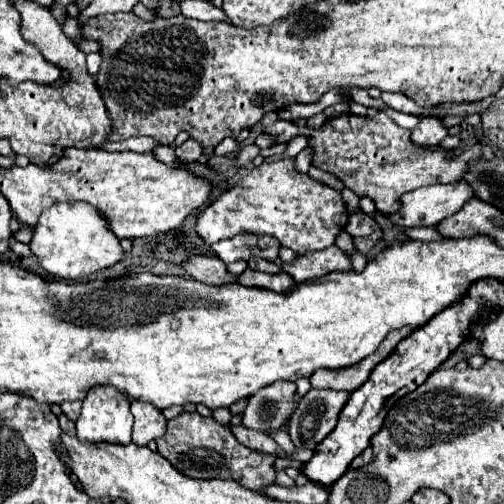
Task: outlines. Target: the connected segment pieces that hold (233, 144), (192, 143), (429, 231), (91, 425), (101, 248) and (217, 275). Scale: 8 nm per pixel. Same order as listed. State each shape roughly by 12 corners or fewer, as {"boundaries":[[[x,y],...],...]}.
{"boundaries":[[[228,138],[216,146],[214,154],[224,156],[238,152],[236,138]],[[194,138],[176,146],[176,156],[184,162],[196,162],[204,148]],[[434,226],[408,228],[412,240],[442,240]],[[94,386],[76,422],[80,442],[130,444],[130,400]],[[92,204],[44,210],[30,248],[40,266],[78,280],[124,256]],[[196,256],[182,262],[204,284],[226,286],[238,280],[220,258]]]}

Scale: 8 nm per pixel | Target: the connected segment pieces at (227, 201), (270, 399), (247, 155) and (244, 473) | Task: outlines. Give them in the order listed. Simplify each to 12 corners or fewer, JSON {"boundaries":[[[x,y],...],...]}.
{"boundaries":[[[294,158],[252,168],[198,216],[210,246],[268,234],[296,254],[332,246],[342,194]],[[288,380],[250,396],[242,424],[282,428],[296,410]],[[246,144],[238,152],[238,164],[248,166],[258,154],[256,144]],[[198,412],[168,420],[158,452],[190,478],[276,484],[276,454]]]}

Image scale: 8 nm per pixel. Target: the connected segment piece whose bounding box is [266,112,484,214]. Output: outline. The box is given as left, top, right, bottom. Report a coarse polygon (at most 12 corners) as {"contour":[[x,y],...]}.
{"contour":[[380,112],[340,114],[318,132],[278,120],[276,142],[308,134],[312,164],[386,214],[402,194],[462,180],[456,156],[414,144]]}

